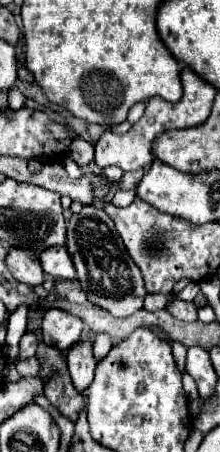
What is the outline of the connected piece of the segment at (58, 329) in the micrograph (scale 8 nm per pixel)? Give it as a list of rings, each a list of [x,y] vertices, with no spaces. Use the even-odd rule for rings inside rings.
[[[49,309],[43,317],[41,337],[45,345],[53,345],[61,351],[73,347],[81,339],[81,331],[83,331],[83,321],[61,309]]]

